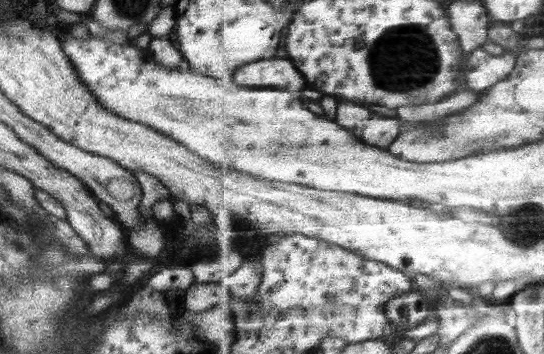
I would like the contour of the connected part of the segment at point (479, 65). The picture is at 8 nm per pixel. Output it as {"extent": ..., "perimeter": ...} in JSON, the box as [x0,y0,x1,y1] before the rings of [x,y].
{"extent":[463,47,517,93],"perimeter":[[[485,47],[478,48],[463,69],[465,88],[479,93],[490,90],[493,85],[509,78],[517,63],[515,52],[504,51],[501,56],[495,56]]]}

